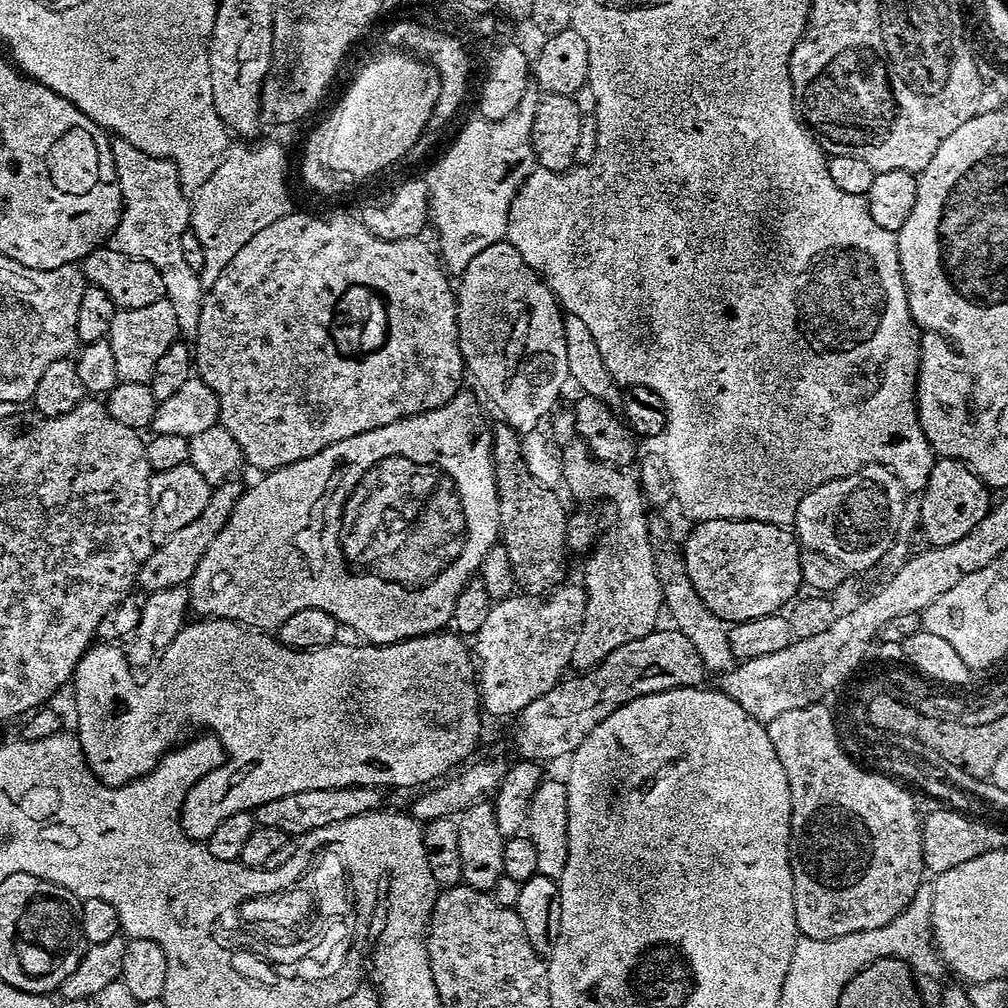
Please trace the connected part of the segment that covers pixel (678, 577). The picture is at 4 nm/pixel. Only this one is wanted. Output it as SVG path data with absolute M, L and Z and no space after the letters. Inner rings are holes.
M656 516L648 519L648 537L655 554L656 572L659 574L660 589L663 591L665 609L670 612L676 630L686 634L701 655L705 671L713 674L729 672L738 661L729 644L728 628L698 597L694 584L686 570L683 551L672 540L667 522Z

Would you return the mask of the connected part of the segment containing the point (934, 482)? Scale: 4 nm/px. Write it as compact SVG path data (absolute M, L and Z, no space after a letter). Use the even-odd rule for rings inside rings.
M947 458L937 459L930 470L930 478L926 482L924 491L919 493L921 498L921 518L919 527L930 538L933 548L950 546L958 542L958 538L966 538L982 518L986 518L990 507L990 489L981 480L977 472L973 472L968 465L960 460Z

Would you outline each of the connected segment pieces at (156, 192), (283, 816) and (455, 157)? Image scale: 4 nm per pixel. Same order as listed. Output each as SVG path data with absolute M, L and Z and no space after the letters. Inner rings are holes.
M113 139L111 146L116 176L120 180L120 203L122 205L120 221L114 233L114 247L122 254L132 255L136 259L145 259L158 270L165 287L164 295L174 306L180 336L195 337L198 330L198 314L202 314L202 302L206 288L200 282L199 272L190 270L186 258L182 258L182 234L190 228L190 200L180 184L180 175L176 165L170 160L146 154L130 146L130 142L125 140Z
M355 784L349 788L327 788L326 790L298 790L298 794L286 794L282 798L274 798L274 802L262 802L254 810L257 825L274 826L282 830L289 838L303 837L305 832L313 832L322 826L330 826L334 822L346 822L346 818L358 818L358 814L375 812L381 807L384 796L379 787L370 784Z
M530 86L522 102L501 120L475 118L456 136L444 157L426 173L430 224L440 235L438 255L447 271L459 274L486 246L501 243L508 234L512 199L532 173L532 127L541 93Z

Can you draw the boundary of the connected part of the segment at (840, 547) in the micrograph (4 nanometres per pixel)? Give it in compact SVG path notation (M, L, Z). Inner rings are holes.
M867 464L854 474L843 476L837 480L826 482L806 494L802 502L798 502L794 535L805 549L821 552L838 562L842 562L849 570L861 568L867 570L874 566L882 554L889 550L898 530L899 519L902 518L902 508L906 493L902 482L886 466Z

